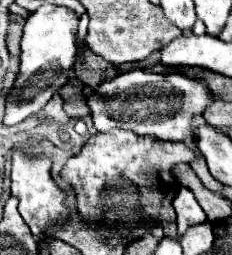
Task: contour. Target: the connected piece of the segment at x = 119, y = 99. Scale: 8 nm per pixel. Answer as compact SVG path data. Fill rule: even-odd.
M130 70L100 84L100 88L96 88L86 98L86 104L98 132L108 132L112 130L112 126L116 126L132 130L138 136L154 136L156 140L178 140L196 148L196 142L192 138L194 126L190 124L190 120L194 114L202 114L212 100L214 96L208 92L202 80L190 80L174 72L150 74L146 70Z

